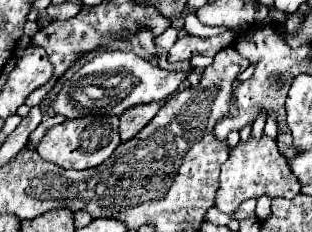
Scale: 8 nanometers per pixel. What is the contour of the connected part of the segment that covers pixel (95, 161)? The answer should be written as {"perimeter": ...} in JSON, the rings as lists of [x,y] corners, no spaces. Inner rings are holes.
{"perimeter":[[[87,115],[81,119],[67,119],[45,131],[43,139],[37,145],[37,153],[63,169],[91,169],[101,165],[115,147],[121,143],[119,139],[119,117],[109,115]]]}

